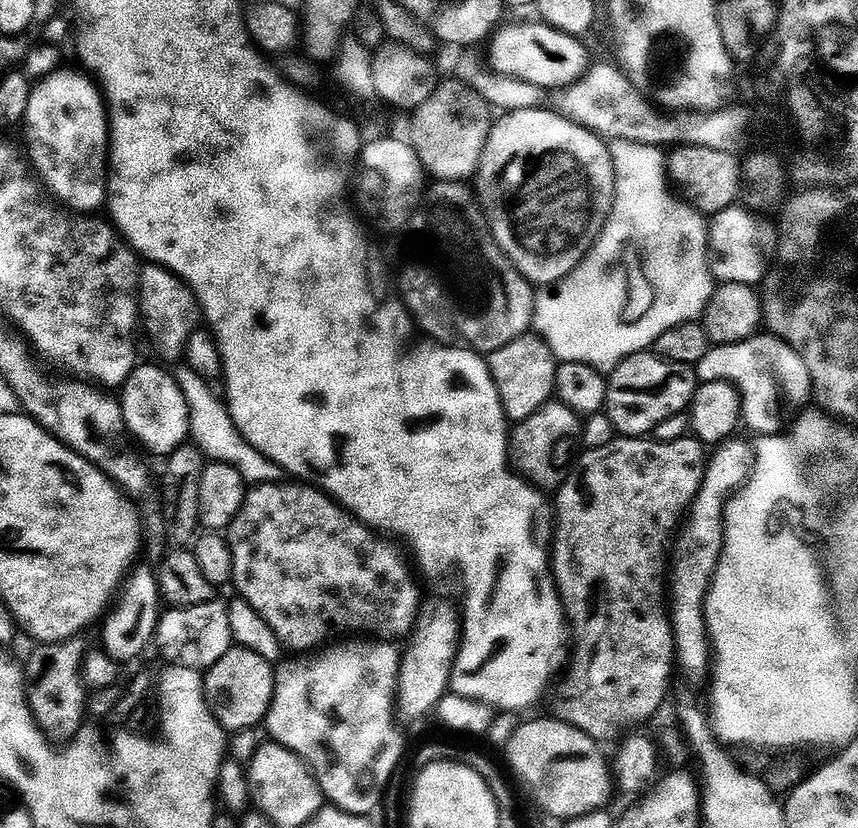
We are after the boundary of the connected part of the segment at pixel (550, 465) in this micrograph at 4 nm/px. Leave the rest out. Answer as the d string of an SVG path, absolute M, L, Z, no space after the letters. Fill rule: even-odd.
M559 402L545 404L530 418L519 421L510 432L510 460L515 471L533 488L548 494L563 489L577 463L581 448L581 417Z

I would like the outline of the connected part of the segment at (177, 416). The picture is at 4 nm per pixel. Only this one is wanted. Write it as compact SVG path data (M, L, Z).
M141 363L132 369L122 385L122 419L128 432L132 431L152 452L171 454L189 439L188 403L184 388L176 385L172 376L167 376L152 364Z

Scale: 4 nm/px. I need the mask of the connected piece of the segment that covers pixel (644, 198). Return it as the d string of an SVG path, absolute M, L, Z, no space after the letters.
M630 140L611 141L610 151L614 162L614 178L616 179L616 193L614 194L614 206L612 213L608 215L608 220L604 224L602 234L594 242L594 246L586 254L586 258L574 271L555 285L554 290L544 290L539 293L536 302L536 319L534 321L535 335L539 336L548 344L548 348L556 357L557 361L569 364L578 362L579 364L589 364L591 368L601 370L611 370L620 364L628 356L635 352L643 352L651 349L656 343L656 339L666 330L676 328L680 324L690 324L699 321L704 315L705 308L712 301L714 291L714 277L710 267L710 249L708 246L709 225L705 217L692 206L685 202L679 195L668 189L670 187L669 169L666 167L666 156L660 152L659 147L650 144L639 144Z

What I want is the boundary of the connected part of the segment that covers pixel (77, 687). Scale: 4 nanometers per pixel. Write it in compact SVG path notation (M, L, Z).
M73 638L62 644L40 644L37 652L26 660L28 705L40 732L53 746L67 746L81 735L86 712L86 689L82 679L86 648Z

